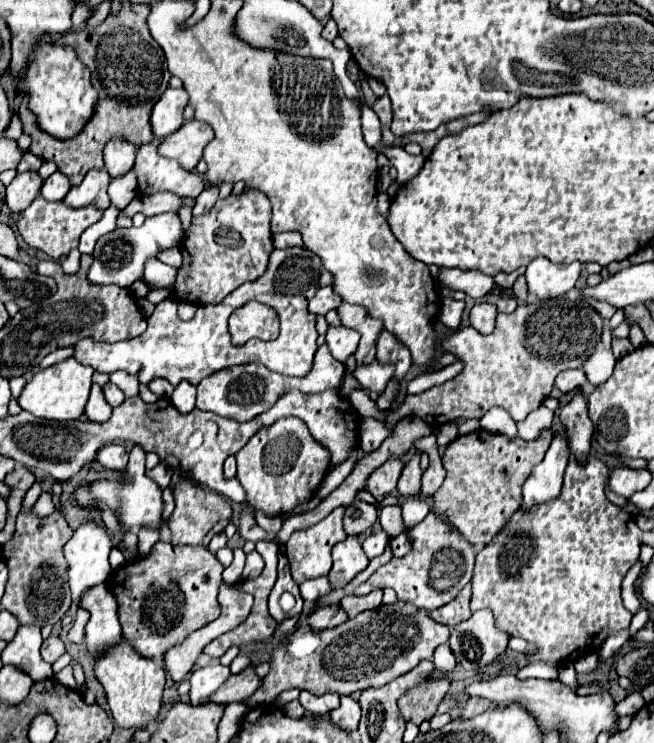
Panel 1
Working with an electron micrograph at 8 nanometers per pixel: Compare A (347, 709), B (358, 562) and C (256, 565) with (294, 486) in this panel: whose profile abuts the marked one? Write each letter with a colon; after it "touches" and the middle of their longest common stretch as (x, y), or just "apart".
A: apart
B: apart
C: apart

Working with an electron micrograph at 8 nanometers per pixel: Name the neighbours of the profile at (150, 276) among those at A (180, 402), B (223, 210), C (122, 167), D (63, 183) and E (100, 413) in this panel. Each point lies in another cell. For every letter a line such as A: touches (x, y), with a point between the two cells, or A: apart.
A: apart
B: touches (176, 278)
C: apart
D: apart
E: apart

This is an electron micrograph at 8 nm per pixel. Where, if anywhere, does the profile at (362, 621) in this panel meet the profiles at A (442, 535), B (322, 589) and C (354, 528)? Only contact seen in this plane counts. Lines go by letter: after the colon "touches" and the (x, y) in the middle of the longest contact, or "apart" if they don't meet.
A: touches (414, 604)
B: apart
C: apart

